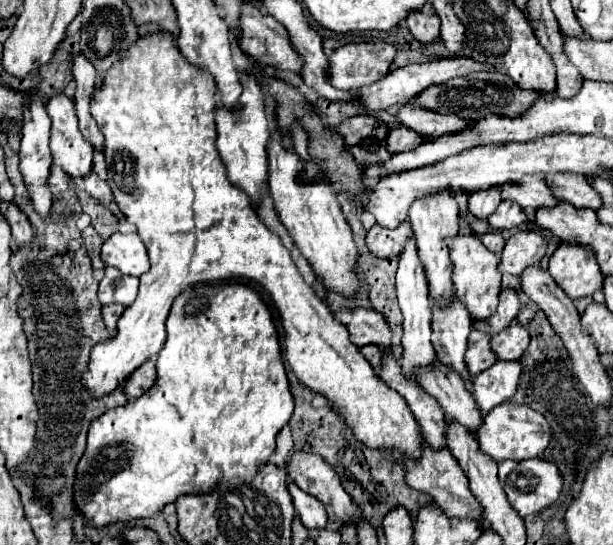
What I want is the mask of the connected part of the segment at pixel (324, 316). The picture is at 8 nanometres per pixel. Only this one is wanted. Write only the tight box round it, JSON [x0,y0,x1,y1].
[81,31,423,459]

